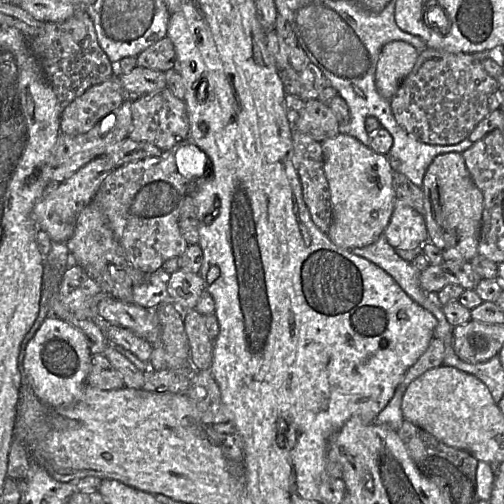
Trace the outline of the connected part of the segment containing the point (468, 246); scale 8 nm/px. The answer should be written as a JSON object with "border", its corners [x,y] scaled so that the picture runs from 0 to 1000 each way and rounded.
{"border":[[[917,304],[867,308],[843,341],[835,375],[847,476],[873,494],[881,520],[933,520],[948,506],[958,389],[935,353]]]}

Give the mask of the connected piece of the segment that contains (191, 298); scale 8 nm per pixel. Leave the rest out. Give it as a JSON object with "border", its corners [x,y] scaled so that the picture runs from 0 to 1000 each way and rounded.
{"border":[[[353,534],[331,546],[331,579],[337,599],[359,617],[385,615],[405,577],[405,558],[395,542]]]}

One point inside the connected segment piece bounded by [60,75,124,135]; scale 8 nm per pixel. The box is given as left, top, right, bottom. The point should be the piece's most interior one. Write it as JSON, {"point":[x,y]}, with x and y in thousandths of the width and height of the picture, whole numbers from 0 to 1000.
{"point":[167,222]}

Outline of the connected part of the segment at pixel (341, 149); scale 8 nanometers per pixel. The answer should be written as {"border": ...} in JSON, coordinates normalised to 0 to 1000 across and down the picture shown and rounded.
{"border":[[[671,264],[637,282],[643,343],[653,367],[659,438],[649,458],[653,474],[687,494],[720,490],[744,480],[758,466],[780,421],[786,383],[780,371],[780,335],[768,308],[740,300],[700,270]]]}

